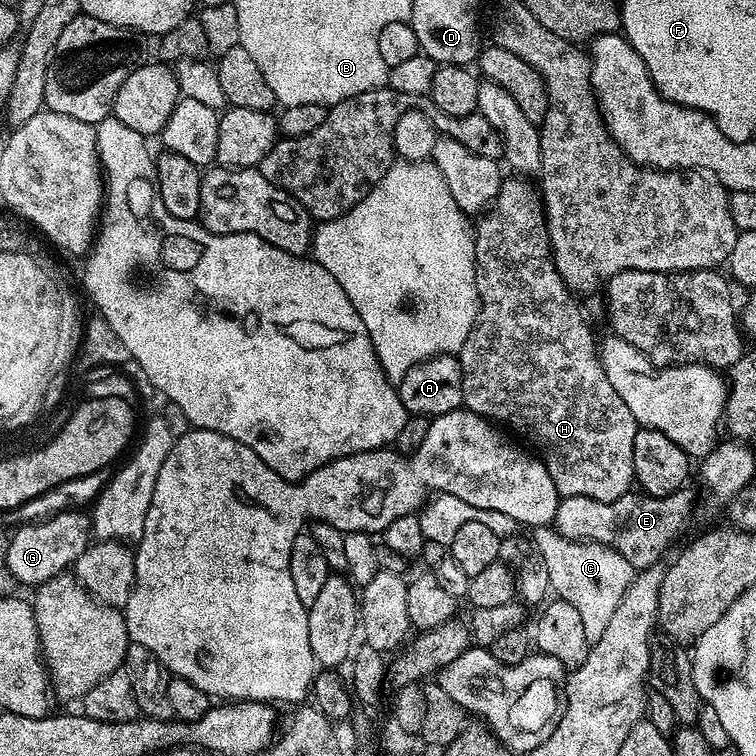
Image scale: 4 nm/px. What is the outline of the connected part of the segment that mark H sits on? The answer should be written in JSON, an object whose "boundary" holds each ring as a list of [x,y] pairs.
{"boundary":[[[505,179],[501,183],[498,194],[492,199],[491,205],[484,209],[482,215],[474,224],[476,234],[476,281],[478,282],[478,294],[480,295],[480,309],[476,315],[474,326],[458,354],[462,366],[463,407],[467,408],[469,412],[483,416],[485,420],[493,421],[505,429],[513,428],[518,435],[525,436],[533,444],[531,447],[538,453],[539,459],[543,460],[550,478],[554,478],[554,486],[561,498],[581,496],[582,498],[594,498],[598,502],[609,504],[618,498],[629,495],[630,489],[633,487],[632,455],[634,454],[634,434],[638,425],[634,414],[630,414],[626,402],[622,402],[622,398],[618,398],[618,390],[614,390],[614,386],[610,386],[610,380],[606,378],[606,374],[600,365],[600,358],[594,340],[592,344],[592,332],[588,329],[588,324],[584,321],[579,306],[572,301],[575,300],[573,293],[569,292],[554,266],[552,247],[548,241],[548,227],[544,221],[544,205],[539,191],[533,185],[531,188],[528,185],[531,183],[527,179],[512,179],[516,180]]]}

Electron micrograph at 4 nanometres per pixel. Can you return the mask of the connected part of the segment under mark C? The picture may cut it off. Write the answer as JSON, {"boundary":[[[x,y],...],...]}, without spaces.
{"boundary":[[[548,526],[535,529],[531,535],[531,543],[546,566],[549,589],[578,610],[588,637],[601,636],[614,610],[618,610],[618,602],[622,602],[626,586],[630,586],[634,575],[632,564],[605,544],[568,540]]]}

